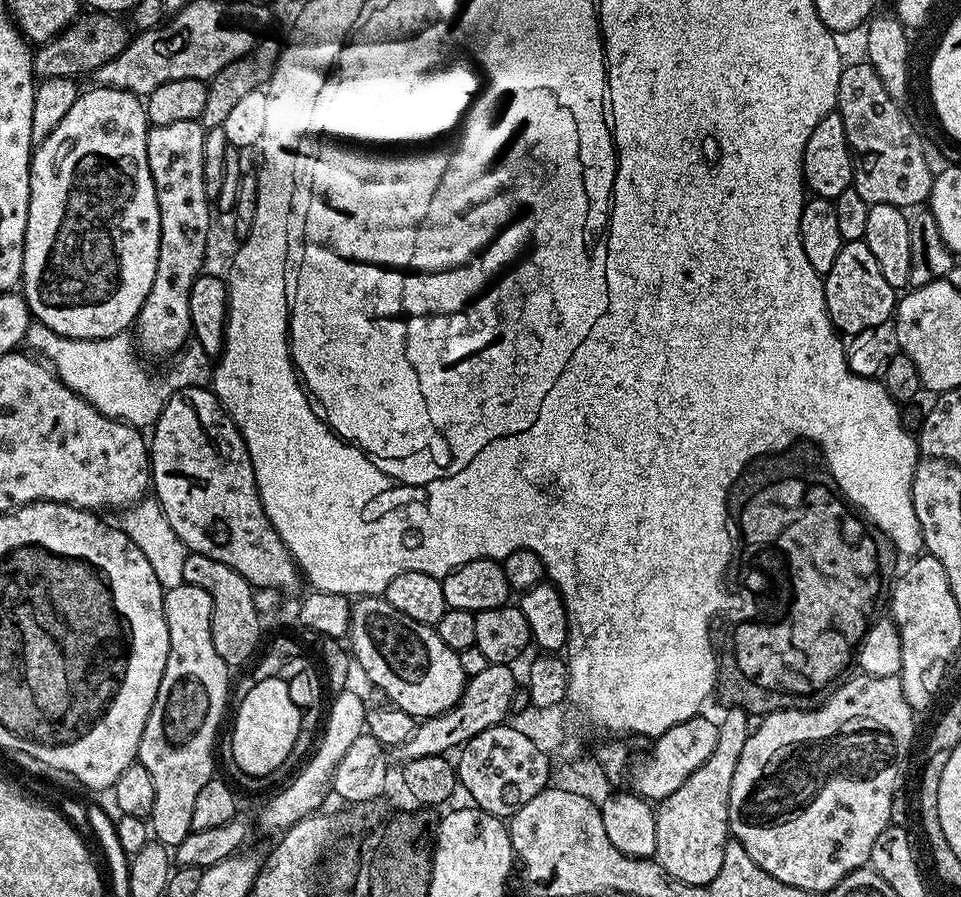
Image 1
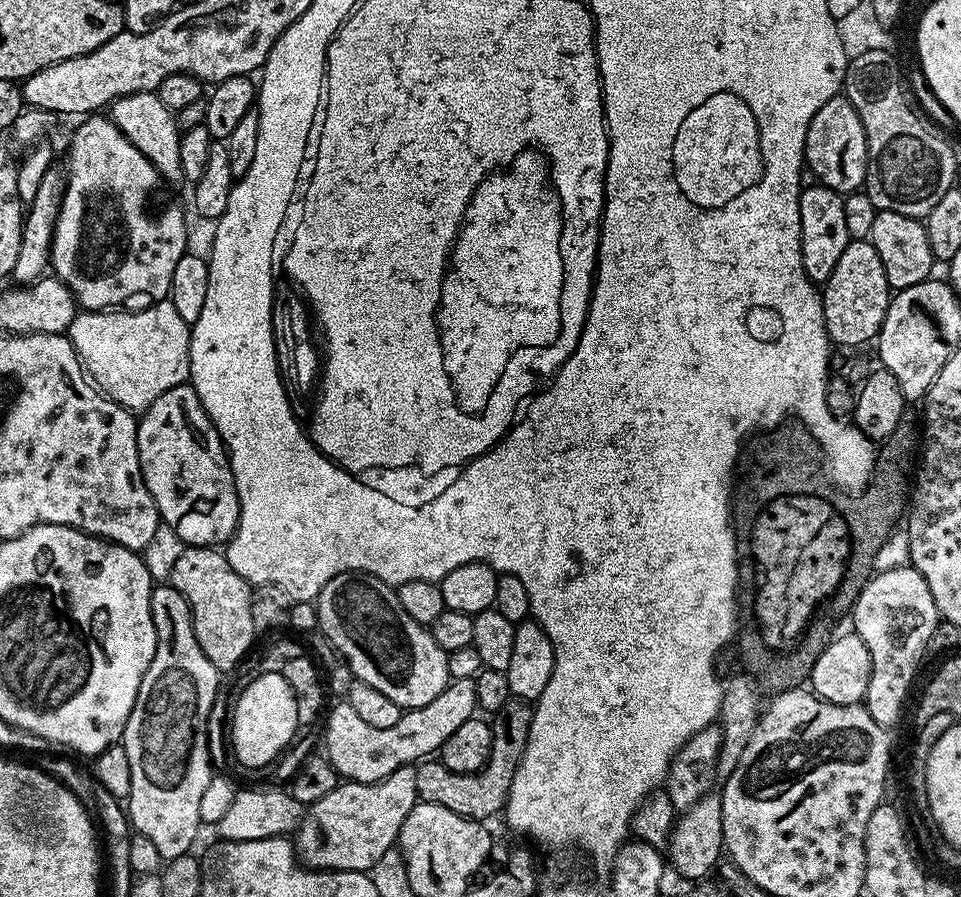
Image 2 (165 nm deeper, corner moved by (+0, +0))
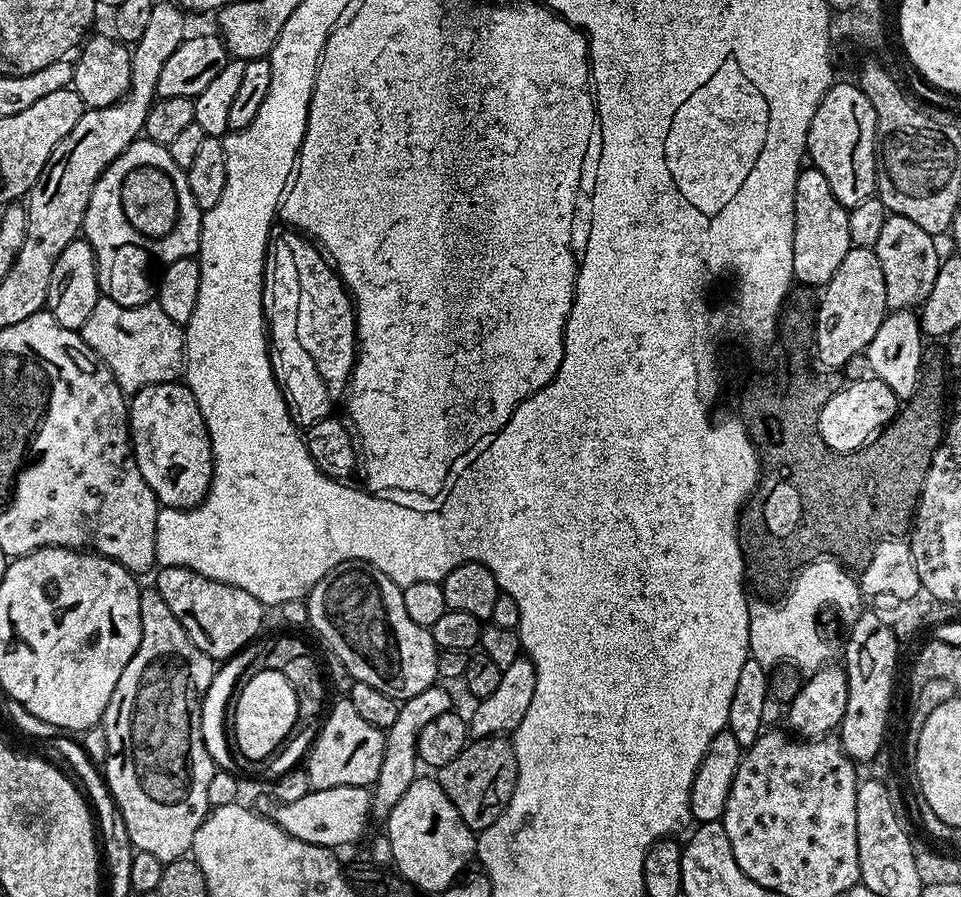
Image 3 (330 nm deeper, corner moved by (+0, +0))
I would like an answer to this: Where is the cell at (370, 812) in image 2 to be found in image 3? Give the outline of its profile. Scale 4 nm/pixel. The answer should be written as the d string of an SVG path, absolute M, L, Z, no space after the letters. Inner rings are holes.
M439 683L431 684L422 694L414 694L414 698L403 701L398 710L398 719L394 721L394 726L390 726L384 732L384 753L382 754L382 770L377 778L372 792L372 816L387 818L390 810L410 790L410 786L418 778L418 757L416 754L416 743L418 734L429 722L434 722L444 712L453 711L452 696L446 689L440 688Z

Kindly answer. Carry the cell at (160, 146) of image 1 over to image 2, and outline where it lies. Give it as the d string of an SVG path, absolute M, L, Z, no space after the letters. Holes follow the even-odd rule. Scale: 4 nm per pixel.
M139 92L129 96L118 96L110 105L110 118L118 126L120 133L139 150L160 172L165 181L184 180L180 133L177 117L162 102L156 92Z

